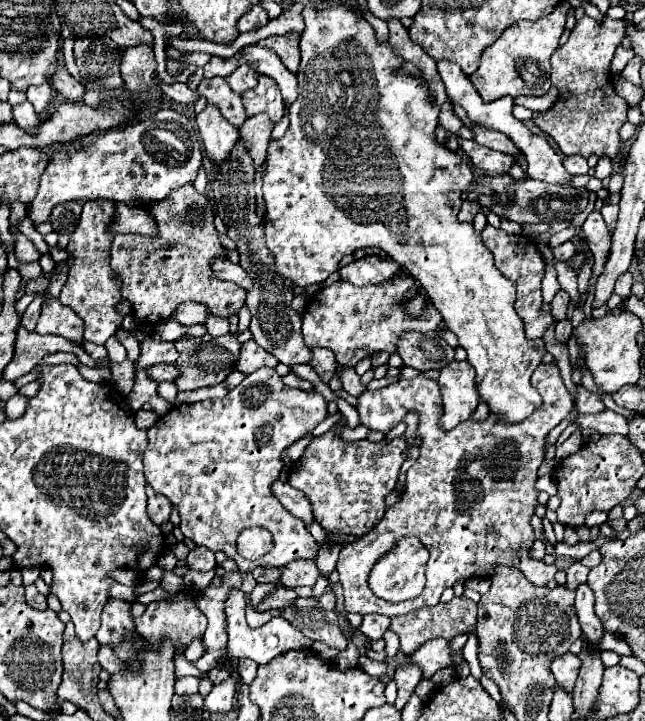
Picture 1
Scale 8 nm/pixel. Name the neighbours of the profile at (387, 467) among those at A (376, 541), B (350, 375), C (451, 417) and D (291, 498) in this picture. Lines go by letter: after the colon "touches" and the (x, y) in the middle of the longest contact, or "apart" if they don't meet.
A: touches (367, 532)
B: apart
C: apart
D: touches (306, 495)

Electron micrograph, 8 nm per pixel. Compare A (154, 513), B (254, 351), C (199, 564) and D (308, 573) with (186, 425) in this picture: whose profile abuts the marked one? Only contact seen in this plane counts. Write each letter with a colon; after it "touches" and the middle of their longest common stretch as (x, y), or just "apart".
A: touches (161, 493)
B: touches (260, 368)
C: touches (206, 547)
D: touches (299, 559)

